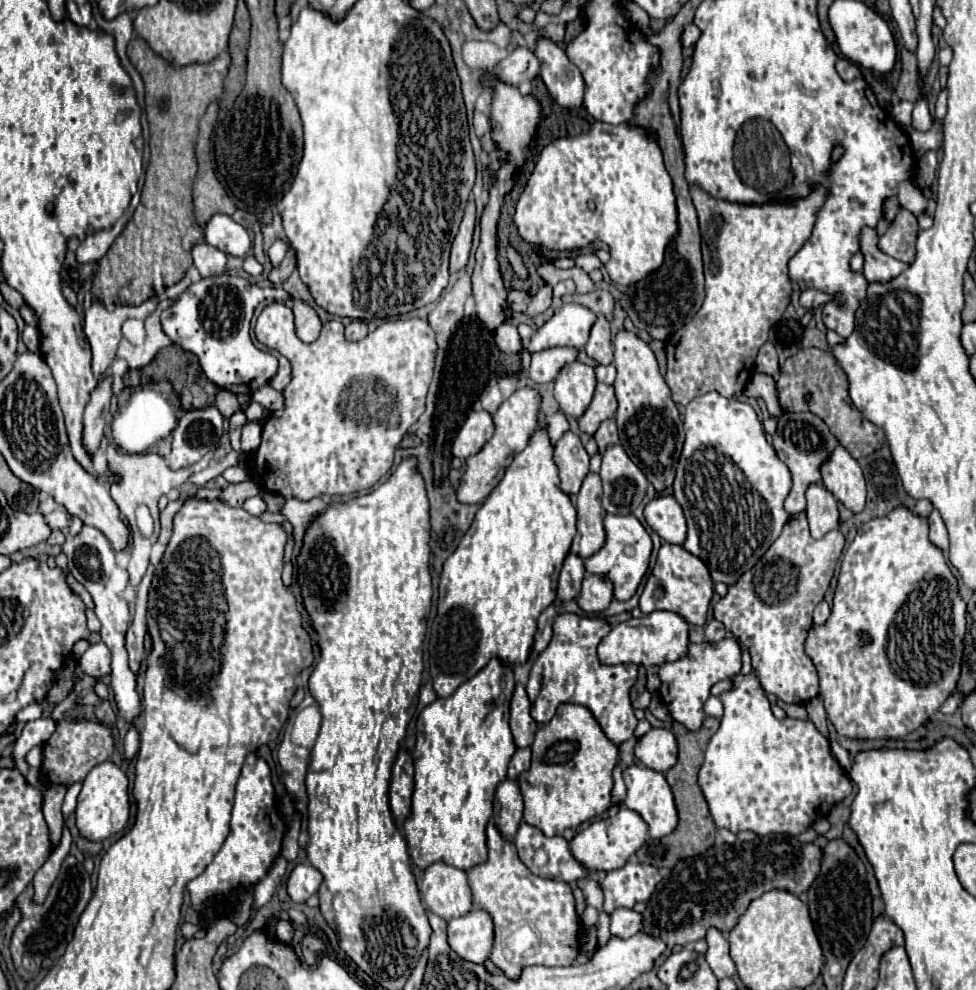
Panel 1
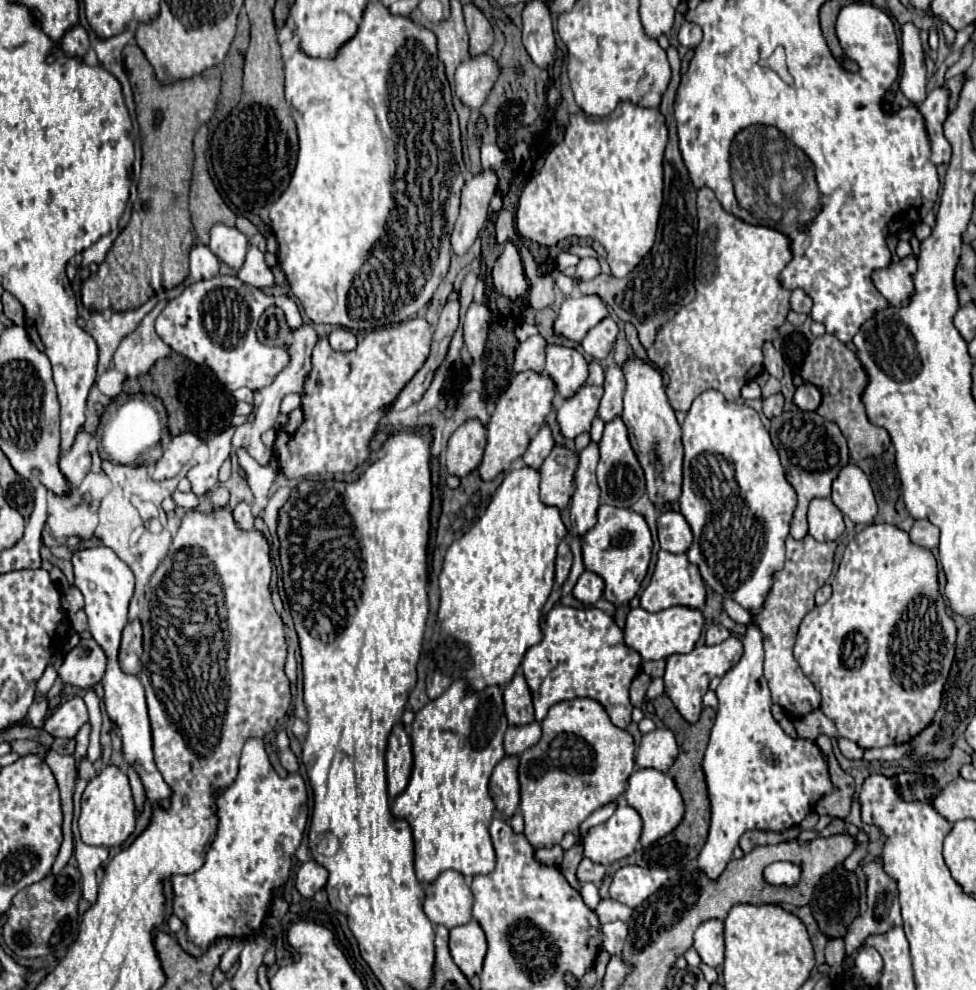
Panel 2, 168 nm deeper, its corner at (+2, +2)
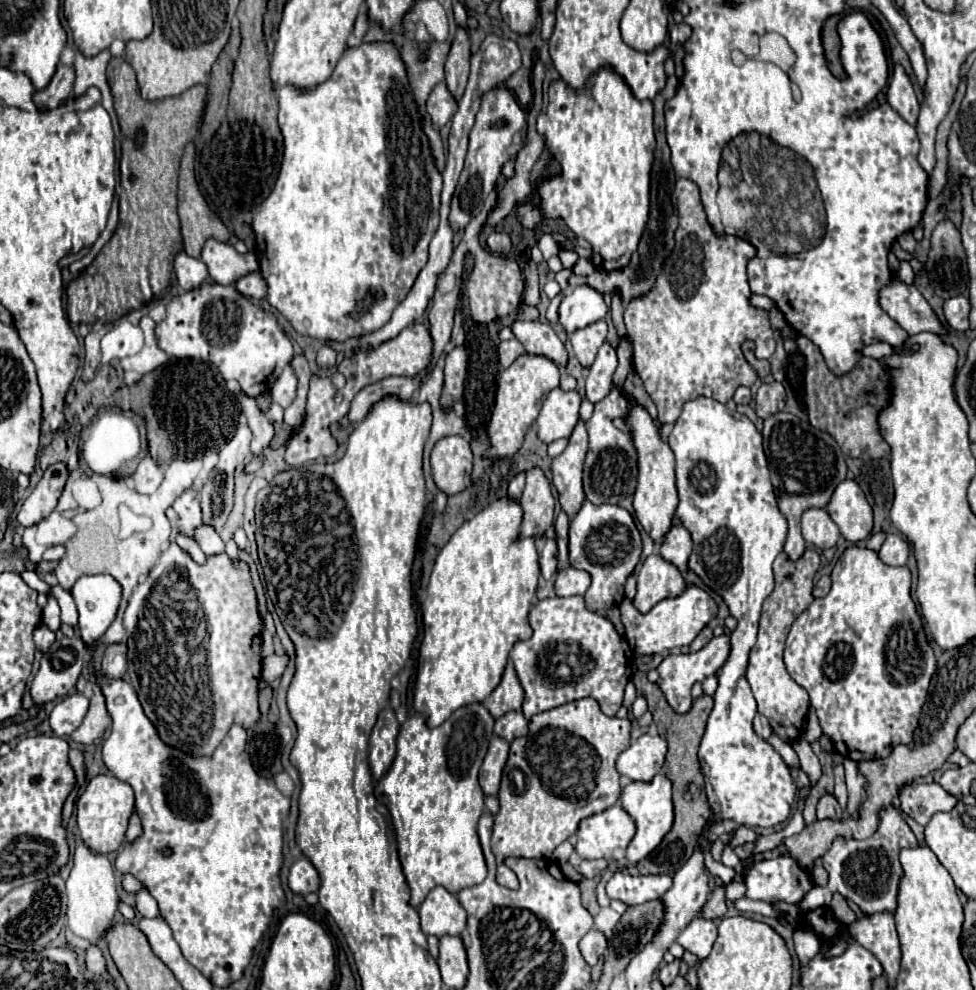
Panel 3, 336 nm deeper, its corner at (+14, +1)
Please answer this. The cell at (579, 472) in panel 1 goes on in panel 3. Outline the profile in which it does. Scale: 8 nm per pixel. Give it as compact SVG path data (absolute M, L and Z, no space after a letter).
M531 468L527 472L527 484L521 494L523 506L523 536L543 536L543 532L553 524L555 498L551 494L551 482L541 468Z

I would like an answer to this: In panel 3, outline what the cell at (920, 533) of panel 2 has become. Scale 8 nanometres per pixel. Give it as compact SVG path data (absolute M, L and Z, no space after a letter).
M889 534L879 550L879 558L889 566L905 566L909 558L909 542L903 536Z

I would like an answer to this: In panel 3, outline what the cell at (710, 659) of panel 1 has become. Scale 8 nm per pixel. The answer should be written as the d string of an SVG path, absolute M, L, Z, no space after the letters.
M721 634L717 638L713 638L705 648L701 648L699 652L681 652L681 654L669 654L659 666L659 680L657 686L661 688L661 692L665 694L669 706L677 712L677 714L685 714L691 710L693 698L691 698L691 688L695 682L703 682L705 678L717 674L721 670L721 666L725 664L727 656L729 656L731 644L729 644L729 636Z

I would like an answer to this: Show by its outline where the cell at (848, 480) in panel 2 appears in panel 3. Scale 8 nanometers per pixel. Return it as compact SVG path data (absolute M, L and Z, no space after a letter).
M845 478L839 482L825 510L849 542L867 538L873 528L873 510L855 480Z

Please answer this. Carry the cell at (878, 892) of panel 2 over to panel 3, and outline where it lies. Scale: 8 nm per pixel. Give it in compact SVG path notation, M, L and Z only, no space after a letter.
M893 806L879 814L881 822L877 832L867 840L843 840L837 838L833 848L823 856L823 866L829 872L829 890L849 896L863 914L873 916L877 912L893 912L897 906L897 886L901 880L899 850L917 846L911 828L905 824L901 812Z

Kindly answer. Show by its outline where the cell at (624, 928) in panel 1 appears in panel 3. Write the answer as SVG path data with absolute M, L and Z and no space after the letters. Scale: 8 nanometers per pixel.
M595 928L589 930L585 934L585 938L581 940L581 954L583 954L583 958L585 958L585 962L589 966L595 966L597 964L599 956L603 956L605 948L607 948L607 938L605 938L605 934L601 934Z

